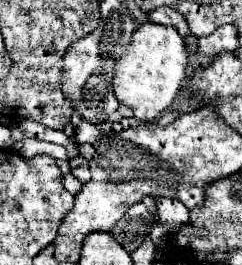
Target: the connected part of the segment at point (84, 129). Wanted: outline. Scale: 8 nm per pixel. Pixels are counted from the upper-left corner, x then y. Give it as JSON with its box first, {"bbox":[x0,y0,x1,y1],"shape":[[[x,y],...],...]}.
{"bbox":[74,121,112,145],"shape":[[[80,121],[80,125],[74,129],[74,141],[76,143],[92,143],[96,145],[106,133],[110,133],[112,125],[110,123],[104,123],[104,125],[94,125],[94,123],[88,123],[88,121]]]}

